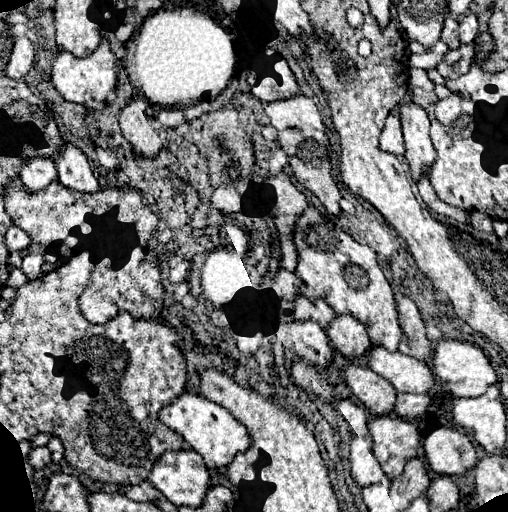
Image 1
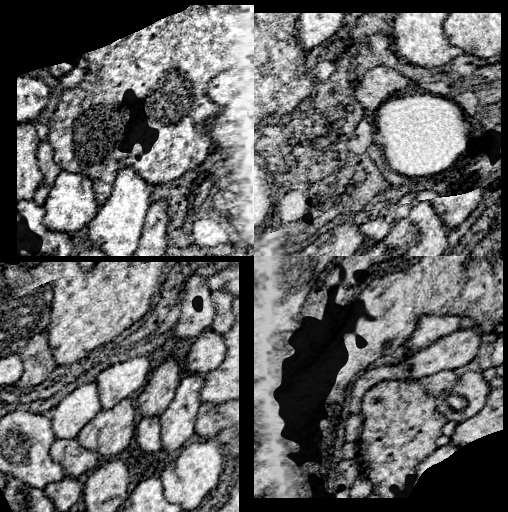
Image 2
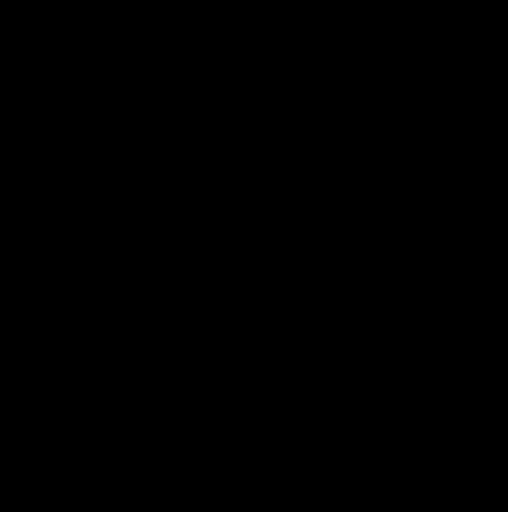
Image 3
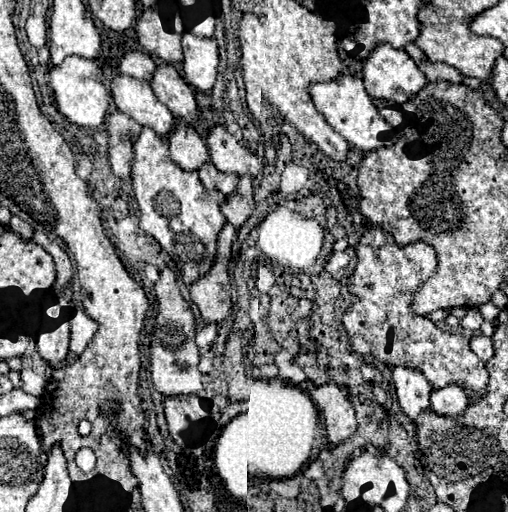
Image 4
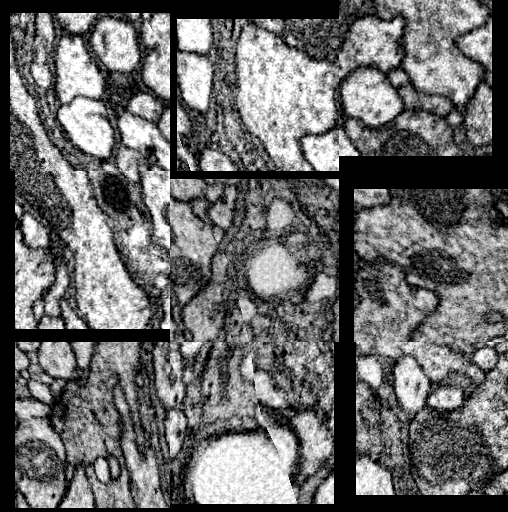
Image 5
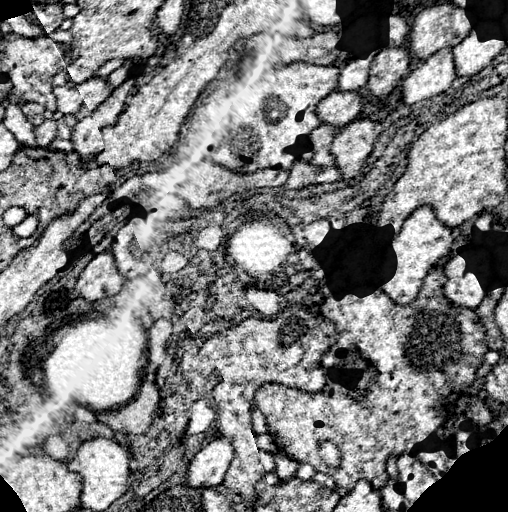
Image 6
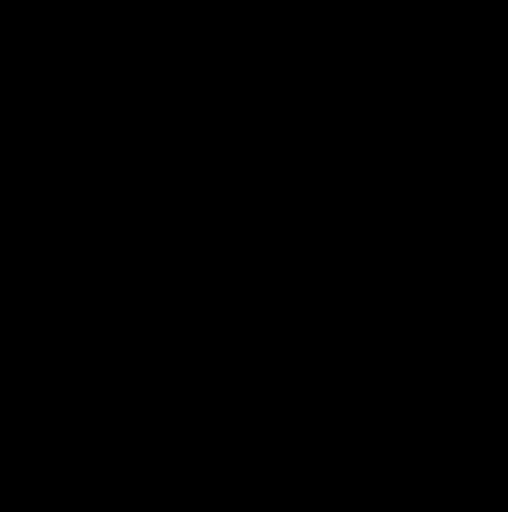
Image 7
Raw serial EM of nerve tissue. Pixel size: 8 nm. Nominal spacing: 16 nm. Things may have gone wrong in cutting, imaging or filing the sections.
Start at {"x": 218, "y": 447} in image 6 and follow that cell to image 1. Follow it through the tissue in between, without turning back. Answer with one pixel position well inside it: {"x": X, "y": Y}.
{"x": 72, "y": 168}

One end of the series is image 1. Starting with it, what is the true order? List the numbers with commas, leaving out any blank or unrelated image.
1, 4, 2, 5, 6

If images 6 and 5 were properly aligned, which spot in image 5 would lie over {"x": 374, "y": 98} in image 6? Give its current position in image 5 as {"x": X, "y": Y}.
{"x": 185, "y": 133}

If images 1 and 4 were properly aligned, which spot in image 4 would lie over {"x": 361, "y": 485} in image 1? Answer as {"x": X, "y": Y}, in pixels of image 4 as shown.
{"x": 213, "y": 42}

